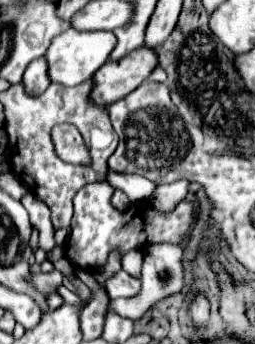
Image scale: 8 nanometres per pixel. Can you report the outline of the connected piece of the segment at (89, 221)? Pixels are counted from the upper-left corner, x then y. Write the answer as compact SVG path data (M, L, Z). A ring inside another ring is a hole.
M106 181L88 183L74 197L74 217L70 225L70 237L64 245L64 255L72 265L90 273L100 271L108 263L112 251L120 251L120 255L126 255L132 249L156 243L180 245L196 221L194 201L190 199L182 199L180 205L176 205L172 211L162 213L156 207L152 207L150 201L132 203L130 211L118 211L112 207L110 197L112 185L108 185Z

